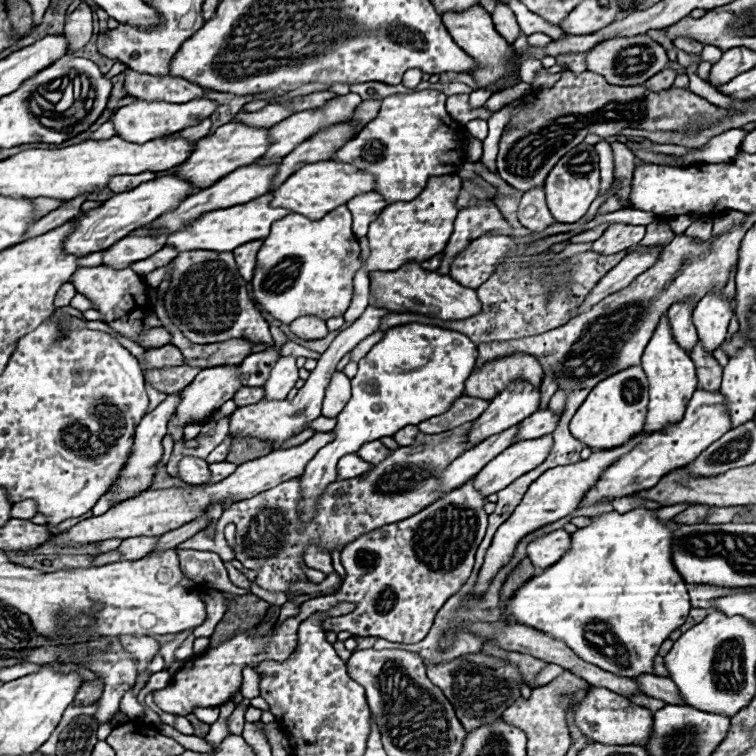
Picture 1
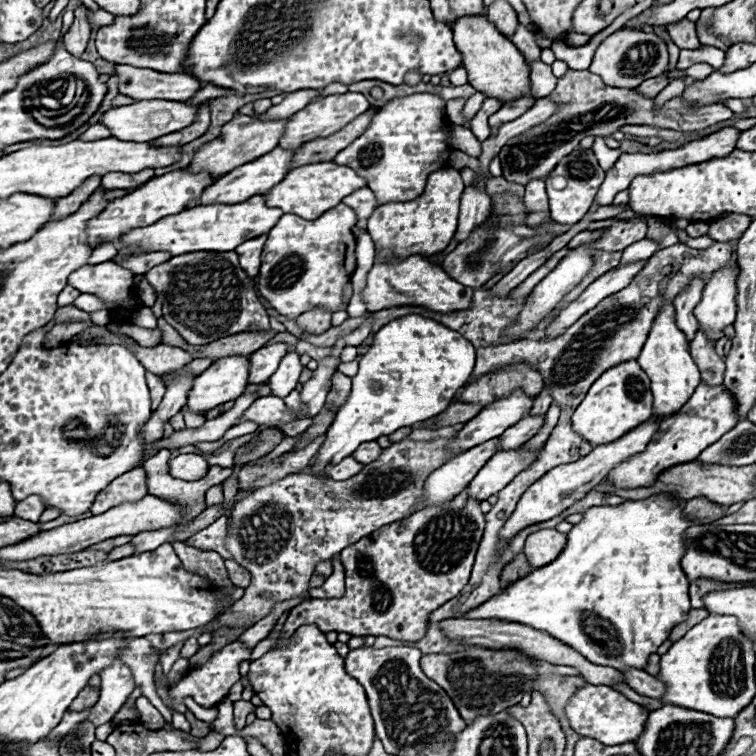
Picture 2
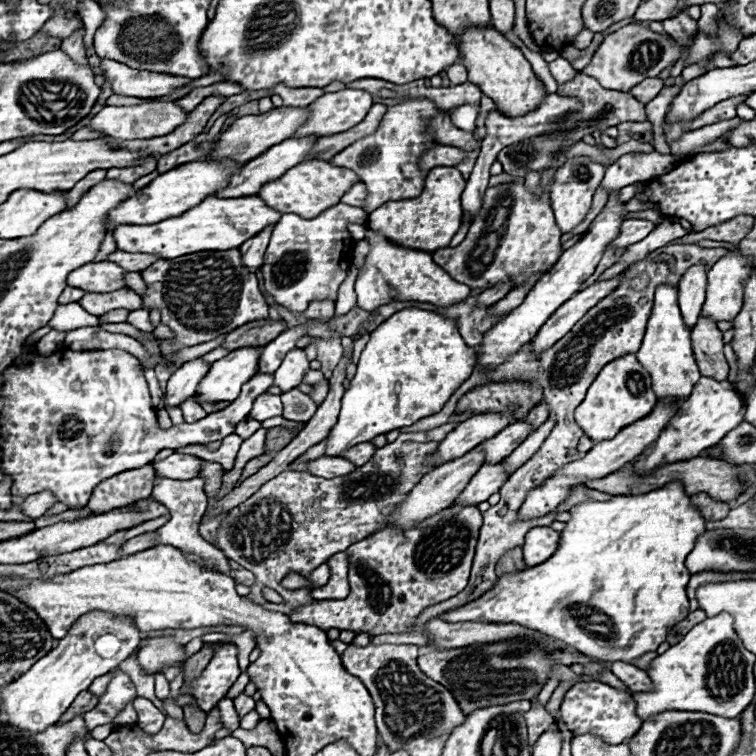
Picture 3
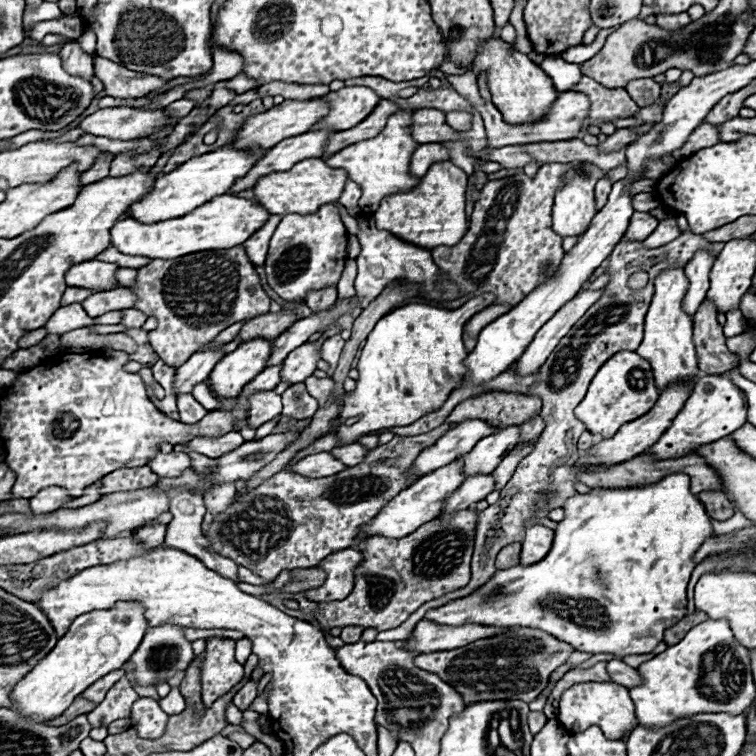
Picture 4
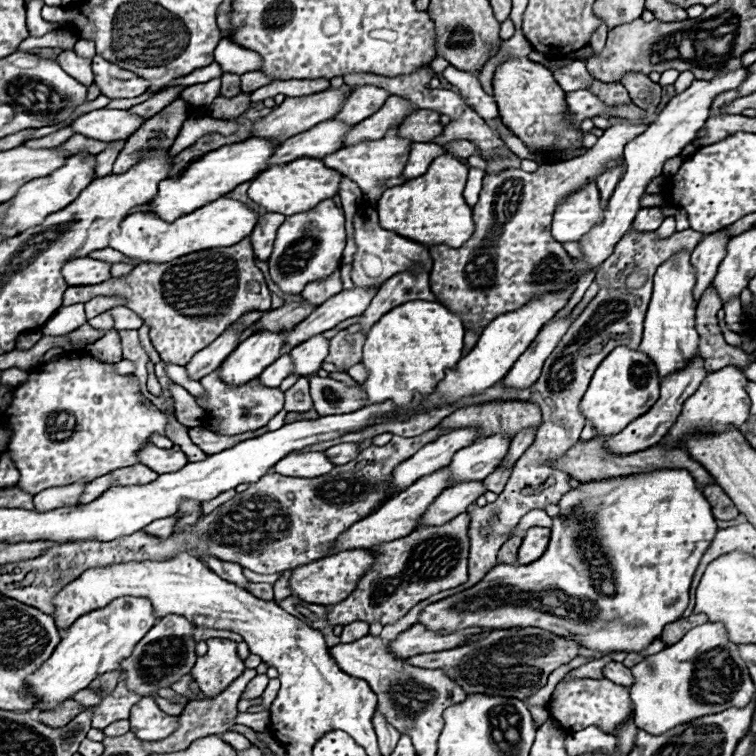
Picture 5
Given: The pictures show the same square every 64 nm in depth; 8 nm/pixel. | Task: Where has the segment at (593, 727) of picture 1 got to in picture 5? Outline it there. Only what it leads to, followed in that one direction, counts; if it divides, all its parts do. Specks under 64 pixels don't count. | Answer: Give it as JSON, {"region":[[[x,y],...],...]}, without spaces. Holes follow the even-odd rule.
{"region":[[[572,678],[556,684],[548,704],[548,712],[566,732],[578,732],[588,726],[598,726],[602,728],[602,732],[612,734],[618,724],[630,718],[632,704],[626,686],[618,686],[606,678]]]}

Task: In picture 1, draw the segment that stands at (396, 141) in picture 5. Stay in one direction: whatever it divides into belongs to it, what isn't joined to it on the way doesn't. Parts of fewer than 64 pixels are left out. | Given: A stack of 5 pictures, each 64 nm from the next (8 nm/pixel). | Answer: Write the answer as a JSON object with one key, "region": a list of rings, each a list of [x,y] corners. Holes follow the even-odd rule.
{"region":[[[420,90],[410,94],[394,94],[382,100],[382,108],[374,120],[370,120],[344,148],[336,152],[336,160],[354,164],[362,172],[370,172],[376,182],[374,190],[384,196],[388,204],[410,202],[426,186],[428,178],[438,172],[452,174],[466,162],[464,132],[446,112],[446,96],[438,90]]]}

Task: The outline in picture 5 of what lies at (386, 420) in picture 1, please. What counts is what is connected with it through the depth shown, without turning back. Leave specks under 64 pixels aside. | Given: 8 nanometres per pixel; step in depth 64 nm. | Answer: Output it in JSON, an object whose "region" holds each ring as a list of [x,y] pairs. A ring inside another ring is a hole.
{"region":[[[414,300],[386,312],[370,328],[364,342],[362,362],[370,372],[364,382],[368,394],[366,404],[392,400],[396,406],[406,406],[416,394],[434,392],[446,370],[452,370],[462,358],[464,335],[460,316],[454,316],[438,302]]]}

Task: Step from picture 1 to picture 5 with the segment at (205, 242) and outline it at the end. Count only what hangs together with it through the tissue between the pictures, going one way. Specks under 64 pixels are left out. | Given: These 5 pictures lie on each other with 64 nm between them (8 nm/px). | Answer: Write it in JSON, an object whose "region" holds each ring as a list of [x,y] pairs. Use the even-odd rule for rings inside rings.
{"region":[[[222,196],[210,204],[194,210],[194,212],[182,214],[174,222],[166,222],[152,212],[134,212],[134,214],[126,216],[122,220],[120,228],[110,234],[108,246],[122,252],[124,256],[128,256],[132,260],[138,260],[138,262],[164,264],[164,262],[176,260],[180,256],[186,256],[190,252],[234,246],[242,238],[252,234],[256,220],[258,220],[258,214],[254,214],[242,202]]]}

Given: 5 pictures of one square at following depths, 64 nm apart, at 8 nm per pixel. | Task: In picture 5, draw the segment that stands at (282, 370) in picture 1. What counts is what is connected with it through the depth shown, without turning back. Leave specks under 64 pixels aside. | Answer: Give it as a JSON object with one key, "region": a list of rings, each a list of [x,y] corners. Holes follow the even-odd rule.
{"region":[[[322,334],[310,336],[310,340],[298,344],[296,348],[292,348],[290,356],[296,364],[292,374],[308,376],[308,374],[316,372],[322,366],[324,358],[328,356],[328,348],[330,348],[330,338],[326,338]]]}

